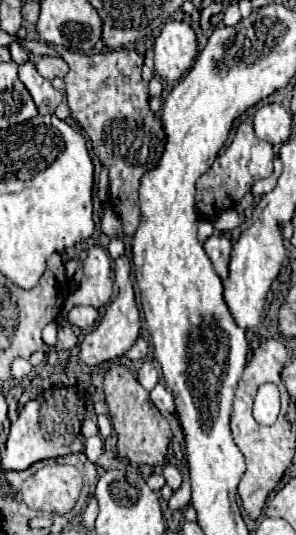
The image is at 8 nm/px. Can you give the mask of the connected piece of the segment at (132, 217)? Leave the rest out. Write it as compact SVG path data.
M117 48L92 55L59 50L59 56L69 66L69 72L63 80L71 116L91 138L101 164L109 168L111 204L123 220L123 230L127 234L133 234L139 224L139 178L147 170L155 168L165 146L161 122L155 120L149 110L147 82L141 80L143 56L137 54L133 48Z

